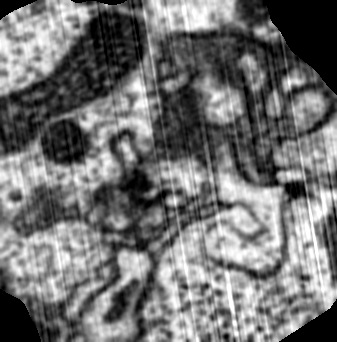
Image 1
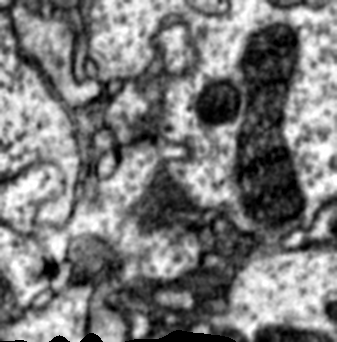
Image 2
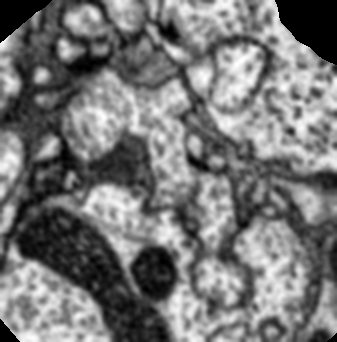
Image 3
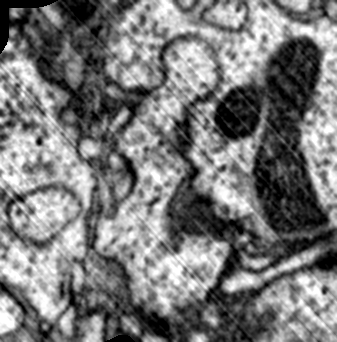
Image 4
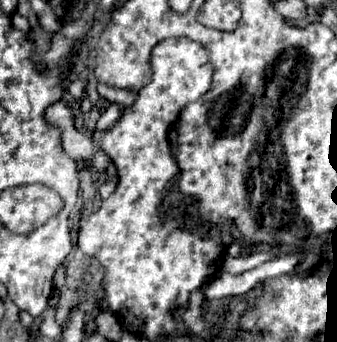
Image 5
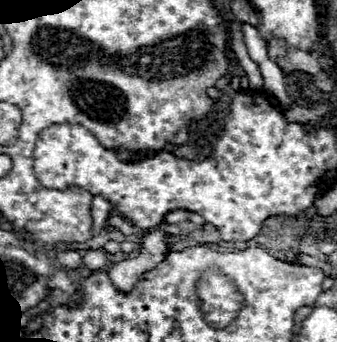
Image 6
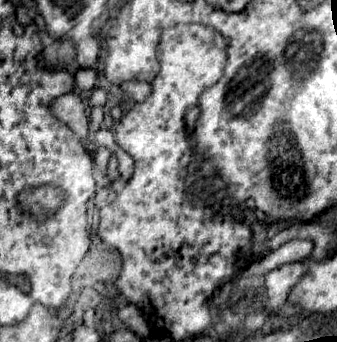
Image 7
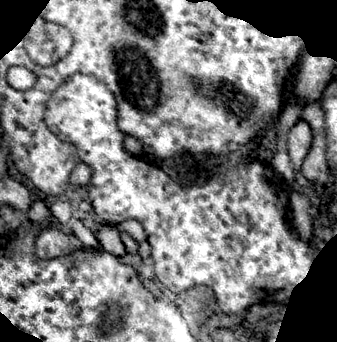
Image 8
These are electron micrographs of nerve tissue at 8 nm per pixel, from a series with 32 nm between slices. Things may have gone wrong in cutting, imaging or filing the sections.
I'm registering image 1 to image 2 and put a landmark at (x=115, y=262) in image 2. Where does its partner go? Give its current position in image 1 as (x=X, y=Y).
(x=253, y=138)

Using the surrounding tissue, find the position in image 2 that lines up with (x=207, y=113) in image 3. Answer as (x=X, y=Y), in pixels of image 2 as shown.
(x=74, y=185)

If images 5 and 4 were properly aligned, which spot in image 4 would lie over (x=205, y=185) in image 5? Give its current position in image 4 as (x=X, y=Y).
(x=219, y=183)

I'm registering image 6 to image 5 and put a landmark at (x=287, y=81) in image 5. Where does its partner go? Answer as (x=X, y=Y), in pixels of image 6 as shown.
(x=65, y=49)

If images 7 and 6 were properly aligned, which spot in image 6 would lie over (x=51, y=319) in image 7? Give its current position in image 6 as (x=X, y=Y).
(x=335, y=284)

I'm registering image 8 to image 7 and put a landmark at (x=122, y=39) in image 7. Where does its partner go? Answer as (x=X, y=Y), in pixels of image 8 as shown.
(x=27, y=158)

